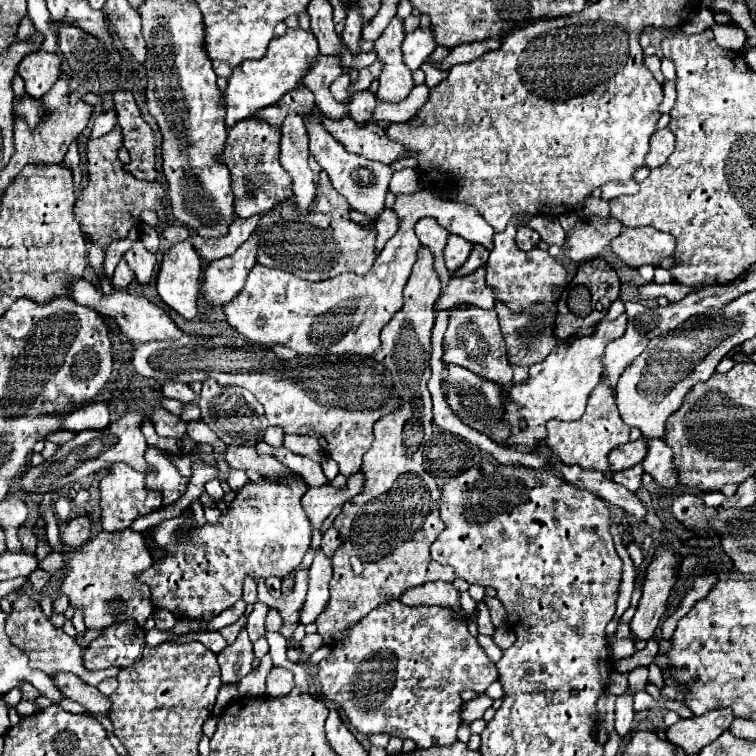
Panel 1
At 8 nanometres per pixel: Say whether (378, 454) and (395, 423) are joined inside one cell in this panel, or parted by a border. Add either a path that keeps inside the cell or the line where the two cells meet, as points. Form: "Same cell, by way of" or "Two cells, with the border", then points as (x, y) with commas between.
Same cell, by way of (390, 441)

